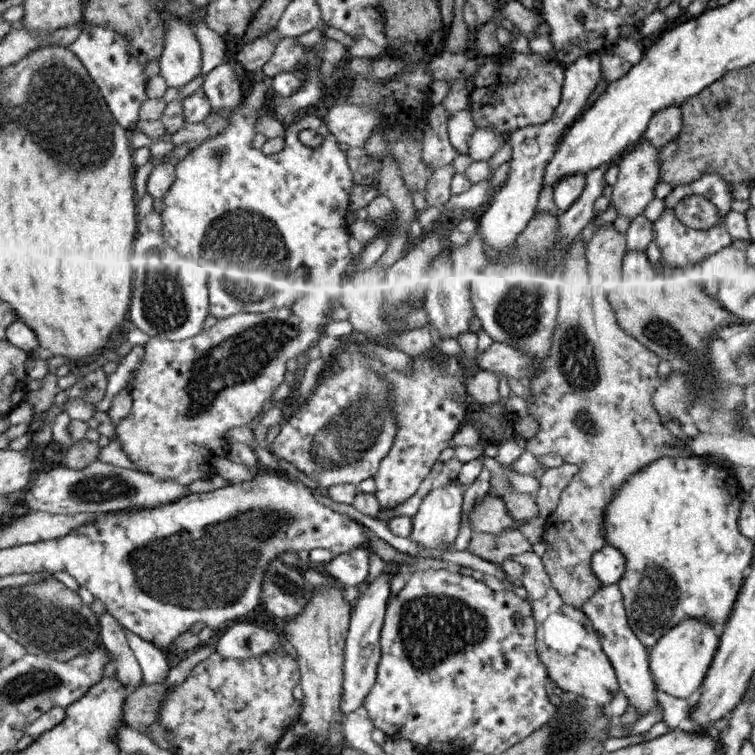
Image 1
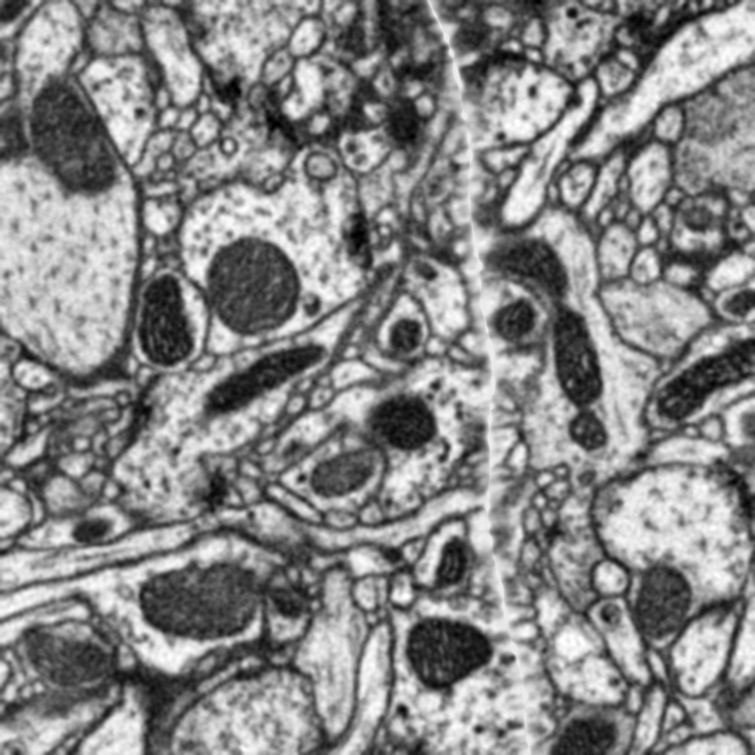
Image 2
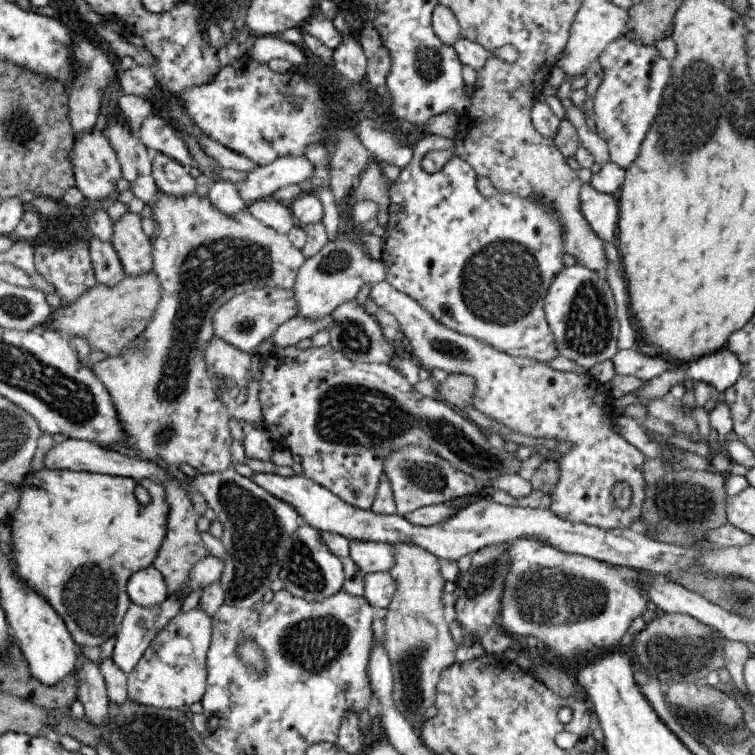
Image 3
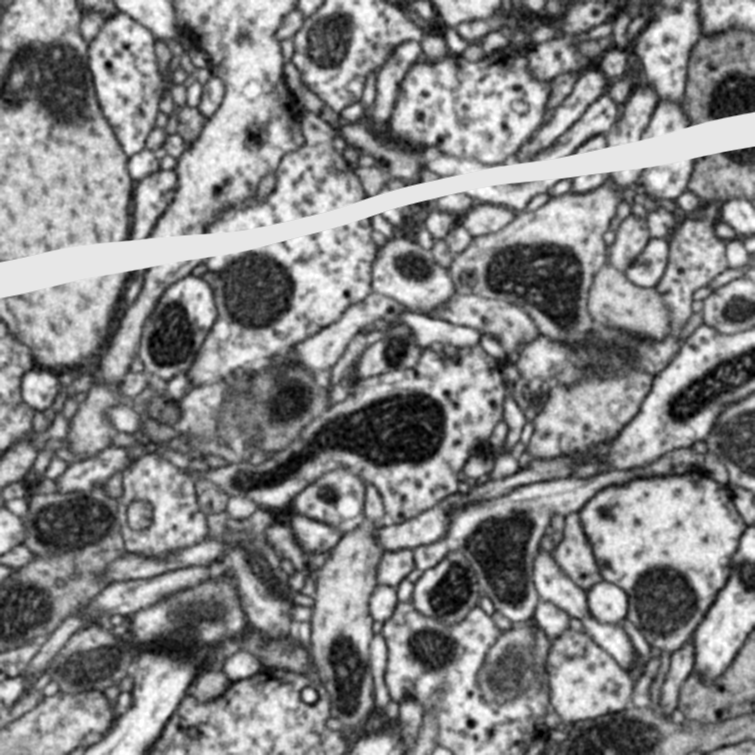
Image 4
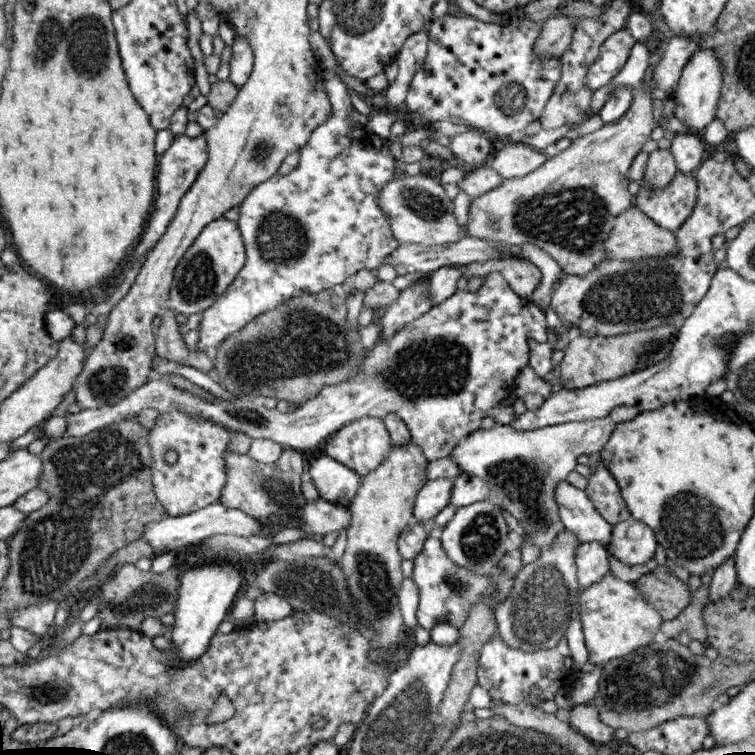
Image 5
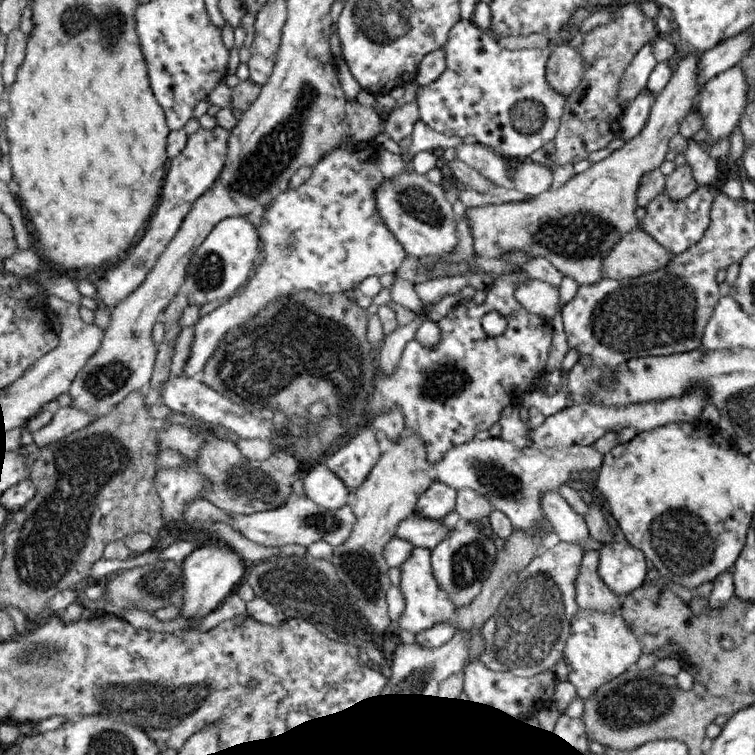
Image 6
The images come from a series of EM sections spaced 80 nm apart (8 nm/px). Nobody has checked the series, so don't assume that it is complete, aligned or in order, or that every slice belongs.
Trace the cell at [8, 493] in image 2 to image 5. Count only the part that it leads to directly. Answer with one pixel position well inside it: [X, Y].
[21, 473]

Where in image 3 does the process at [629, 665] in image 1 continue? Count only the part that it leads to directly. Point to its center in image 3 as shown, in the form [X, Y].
[142, 624]

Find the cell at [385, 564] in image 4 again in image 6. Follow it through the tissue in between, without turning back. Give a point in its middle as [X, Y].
[439, 500]

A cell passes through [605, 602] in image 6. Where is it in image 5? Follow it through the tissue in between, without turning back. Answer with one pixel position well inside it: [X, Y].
[592, 558]

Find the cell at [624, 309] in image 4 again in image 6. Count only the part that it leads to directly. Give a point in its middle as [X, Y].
[635, 255]

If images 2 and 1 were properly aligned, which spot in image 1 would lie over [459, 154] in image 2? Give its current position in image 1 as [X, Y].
[451, 132]

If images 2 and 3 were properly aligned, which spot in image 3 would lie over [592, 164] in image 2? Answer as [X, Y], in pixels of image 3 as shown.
[161, 169]

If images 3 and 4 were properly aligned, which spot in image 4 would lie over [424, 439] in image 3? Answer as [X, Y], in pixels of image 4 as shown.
[332, 451]

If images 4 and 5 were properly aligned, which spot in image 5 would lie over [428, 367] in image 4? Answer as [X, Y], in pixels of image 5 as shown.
[453, 309]

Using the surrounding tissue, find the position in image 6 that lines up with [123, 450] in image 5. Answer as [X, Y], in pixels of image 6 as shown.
[120, 444]

